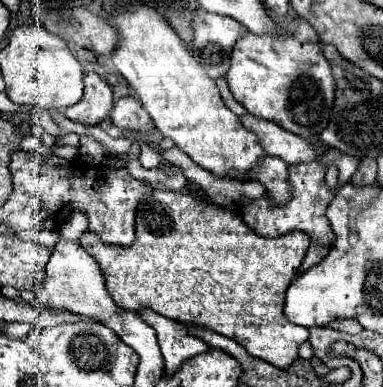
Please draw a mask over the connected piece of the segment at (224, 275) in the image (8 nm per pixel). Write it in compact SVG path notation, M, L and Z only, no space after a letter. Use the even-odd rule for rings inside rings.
M155 189L153 195L145 197L137 209L135 241L131 247L107 245L97 241L97 237L91 233L83 233L79 243L91 257L97 259L107 281L107 293L121 309L139 311L141 307L149 307L155 313L181 323L205 325L219 335L235 339L253 357L259 357L275 367L293 365L293 361L299 357L299 345L309 339L309 329L291 325L283 313L287 283L299 273L309 247L307 233L289 231L287 235L275 239L259 237L235 211L205 203L189 193Z

